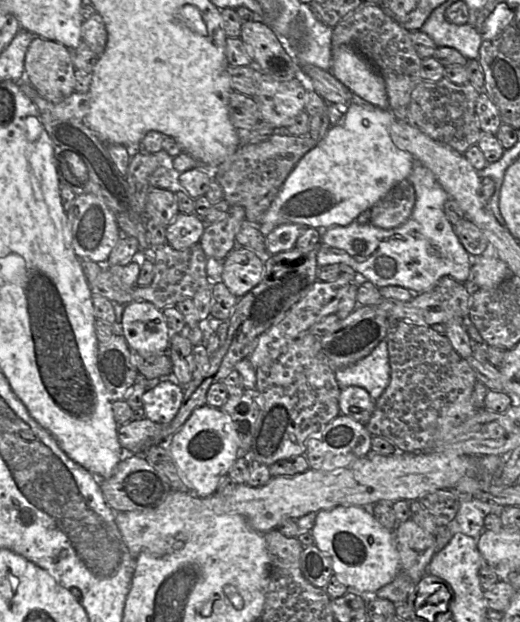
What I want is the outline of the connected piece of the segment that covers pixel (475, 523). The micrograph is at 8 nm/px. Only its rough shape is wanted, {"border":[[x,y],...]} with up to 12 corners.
{"border":[[457,494],[459,509],[448,527],[452,534],[478,538],[488,514],[503,506]]}

